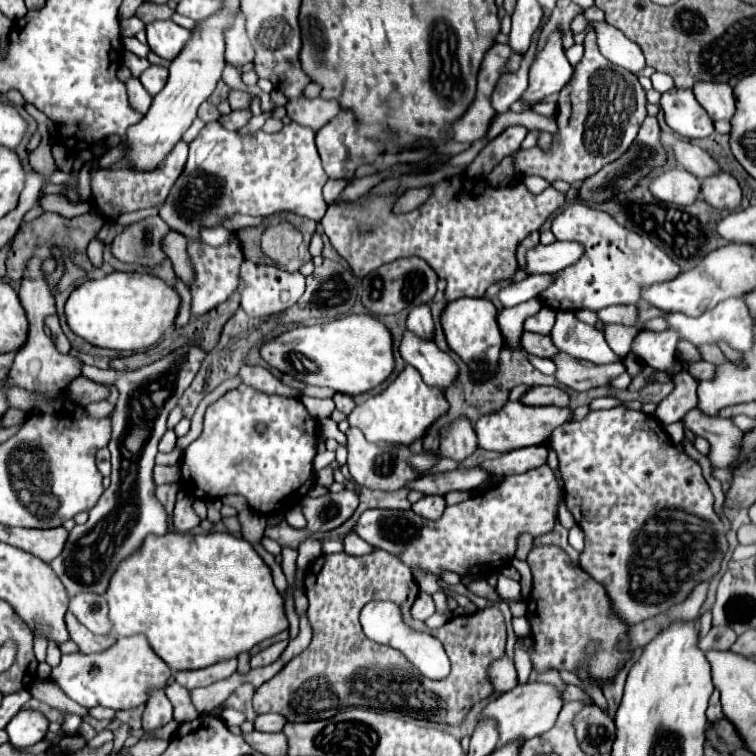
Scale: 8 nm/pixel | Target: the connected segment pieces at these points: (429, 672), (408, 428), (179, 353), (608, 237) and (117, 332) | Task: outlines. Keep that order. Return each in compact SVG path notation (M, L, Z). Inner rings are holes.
M369 602L369 604L365 604L365 608L361 610L361 626L363 626L363 632L369 640L397 648L419 668L419 672L423 676L439 680L449 674L451 664L449 664L449 658L447 658L441 642L427 632L419 632L419 630L413 630L411 626L407 626L403 620L401 608L395 602Z
M407 366L381 394L359 404L349 414L349 424L359 428L369 442L391 442L409 446L415 440L423 440L429 426L443 414L447 414L447 400L443 392L439 388L427 386L421 380L421 374L413 366Z
M185 344L179 350L173 350L165 358L143 366L133 372L115 372L99 370L95 366L83 366L83 376L101 376L99 382L115 384L119 390L119 400L113 410L113 434L109 442L111 452L111 486L101 494L89 520L83 526L75 526L69 532L63 554L59 554L51 568L61 578L63 586L71 596L71 582L85 584L89 592L105 594L109 580L115 568L135 554L149 534L163 536L167 534L167 512L161 502L155 498L153 466L157 444L167 430L167 416L177 406L183 392L193 382L199 366L205 358L205 350L195 344ZM65 576L65 578L63 578Z
M581 202L567 204L551 224L557 240L577 240L585 246L579 262L555 274L555 282L541 292L541 302L553 310L601 310L613 304L637 304L643 286L669 282L679 276L679 266L659 250L645 234L635 234L619 226L609 214L593 210Z
M111 272L99 280L87 280L75 288L65 304L71 330L93 346L111 350L147 350L175 326L181 298L161 278L141 272Z

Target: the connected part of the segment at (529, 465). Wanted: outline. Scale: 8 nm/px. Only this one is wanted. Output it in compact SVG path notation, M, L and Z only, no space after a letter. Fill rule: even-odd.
M527 446L527 448L511 450L497 460L487 460L481 466L485 470L489 470L491 474L513 476L513 474L523 474L533 468L539 468L545 462L547 462L547 448L545 446Z

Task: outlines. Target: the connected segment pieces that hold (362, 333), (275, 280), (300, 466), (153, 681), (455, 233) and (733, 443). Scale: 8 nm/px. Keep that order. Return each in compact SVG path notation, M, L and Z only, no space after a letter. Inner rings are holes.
M351 314L325 324L293 328L267 342L261 348L261 356L295 380L311 386L329 386L349 396L383 384L395 368L391 332L371 314Z
M249 260L243 262L241 266L241 278L247 282L243 294L241 294L241 308L251 316L251 318L263 318L263 316L273 316L289 306L293 306L305 292L305 276L301 272L285 272L275 266L257 266Z
M241 384L239 388L227 392L225 396L221 396L217 402L213 402L213 404L207 408L205 418L203 418L203 432L201 432L201 436L185 448L183 462L181 462L181 480L183 480L185 488L189 490L189 494L193 494L195 498L207 500L207 498L221 498L221 496L227 496L227 494L241 494L241 496L247 498L249 506L251 506L255 512L273 514L273 512L277 512L277 510L287 510L287 508L297 506L297 504L307 496L307 492L313 488L313 484L315 484L313 458L315 458L315 454L317 454L315 442L317 442L317 420L309 416L307 408L301 404L301 400L297 400L297 398L285 398L285 396L269 396L269 394L265 394L265 392L261 392L261 390L253 388L253 386ZM257 424L265 424L265 430L259 432L259 430L257 430Z
M143 634L117 638L117 642L101 654L65 654L61 656L61 664L51 672L51 680L65 688L67 696L81 706L105 706L117 710L141 706L147 700L147 690L165 688L169 676L169 666L153 652Z
M453 176L435 184L433 196L409 214L395 216L391 212L393 196L363 196L349 206L329 206L321 226L357 278L397 258L419 256L439 278L447 280L447 300L463 296L481 298L495 282L515 276L519 270L515 258L517 246L531 232L541 230L547 218L563 206L563 198L565 194L555 188L545 188L535 196L523 184L513 188L485 188L483 184Z
M689 410L683 424L697 436L703 436L711 444L711 464L715 468L731 466L743 446L743 430L739 430L731 418L707 418L699 410Z

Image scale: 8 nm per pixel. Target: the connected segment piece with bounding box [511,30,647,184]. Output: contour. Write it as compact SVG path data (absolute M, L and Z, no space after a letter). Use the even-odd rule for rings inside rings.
M589 30L585 36L585 54L583 60L579 62L577 70L575 70L575 78L561 90L559 94L559 112L557 112L557 124L559 124L559 142L555 142L551 146L551 152L541 152L539 148L529 148L529 150L519 150L515 152L513 158L513 170L517 178L525 178L525 176L541 176L545 178L549 184L553 184L555 180L565 180L569 184L575 182L583 182L585 178L593 176L595 172L599 172L603 166L607 166L609 162L617 160L621 154L627 152L627 148L631 146L631 142L635 140L641 122L647 116L647 98L645 98L645 90L639 84L637 76L631 74L625 68L617 68L613 66L597 48L597 34L595 30Z

